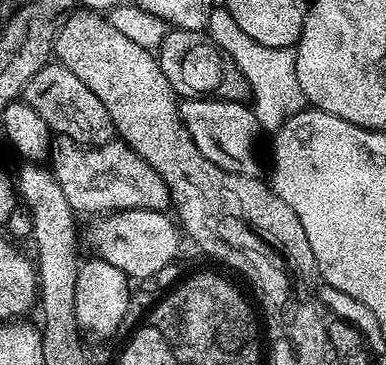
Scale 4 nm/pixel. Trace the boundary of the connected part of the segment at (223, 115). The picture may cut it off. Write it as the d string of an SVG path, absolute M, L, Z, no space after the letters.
M188 98L181 103L180 113L182 122L188 127L190 138L194 138L194 146L198 146L198 150L202 150L202 154L206 154L206 158L210 158L214 166L222 166L222 170L253 178L261 175L256 139L262 136L262 129L247 103Z

